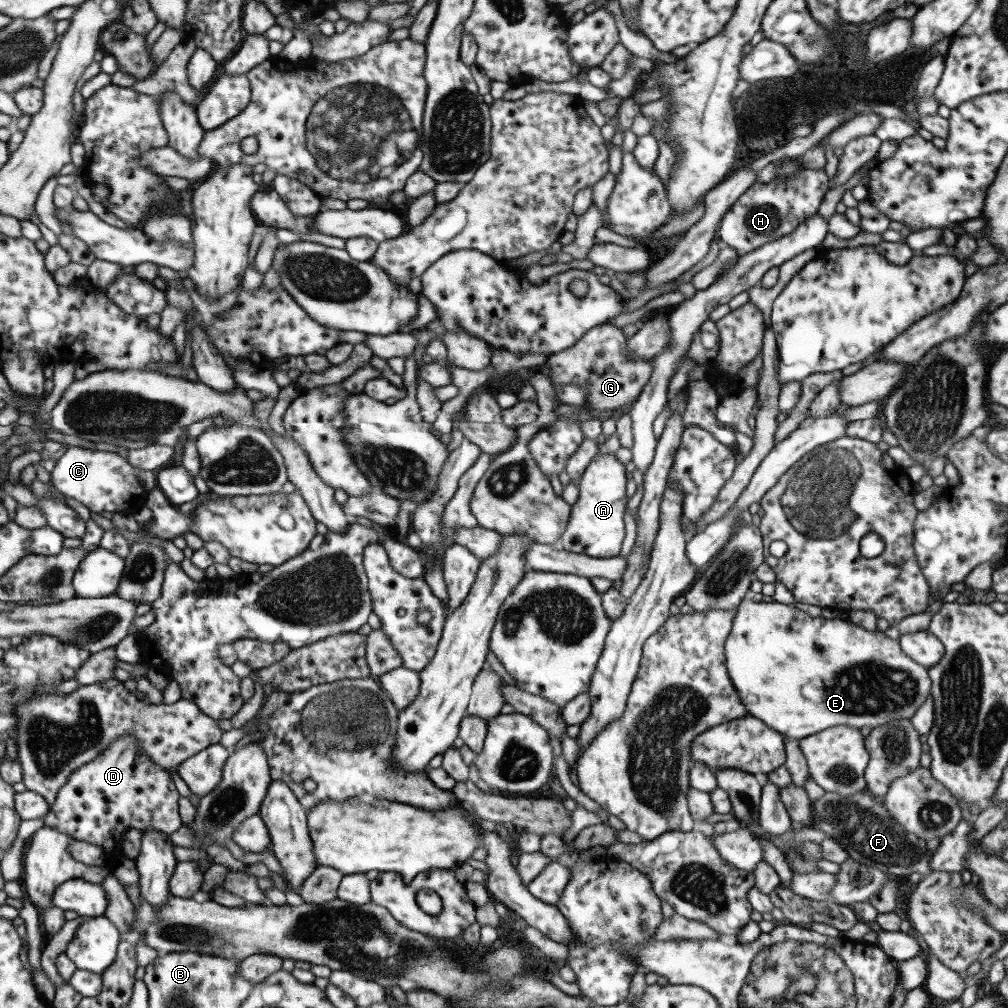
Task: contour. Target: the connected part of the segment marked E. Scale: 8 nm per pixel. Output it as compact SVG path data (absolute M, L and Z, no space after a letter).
M751 591L746 593L746 596L742 598L736 608L736 617L732 620L730 635L726 638L726 643L724 643L726 670L728 670L728 678L730 678L733 688L736 690L738 698L740 698L740 702L745 706L749 715L759 718L765 725L780 731L787 739L803 739L811 734L822 732L822 730L826 730L831 726L848 725L855 729L860 729L863 726L876 728L881 724L900 720L900 718L911 719L912 715L916 714L916 708L920 708L928 700L928 696L931 694L929 670L912 661L912 658L908 658L901 650L897 640L892 640L884 632L878 630L870 632L870 630L865 630L862 626L856 626L851 621L846 622L840 618L812 618L812 616L793 605L778 603L774 600L755 602L753 601L753 596L754 593Z

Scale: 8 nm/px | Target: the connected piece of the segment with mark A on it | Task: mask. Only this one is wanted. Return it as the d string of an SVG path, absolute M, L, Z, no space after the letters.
M614 452L599 454L590 461L579 480L579 497L571 506L568 526L558 541L560 548L594 558L619 555L624 540L624 512L627 506L626 470Z

